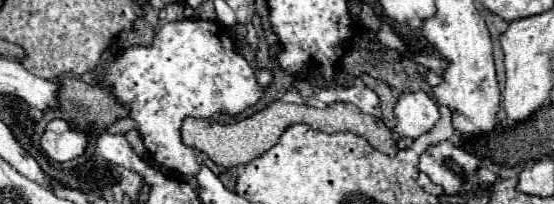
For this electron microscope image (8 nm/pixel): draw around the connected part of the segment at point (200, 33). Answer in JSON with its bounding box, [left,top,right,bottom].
[99,19,261,175]

